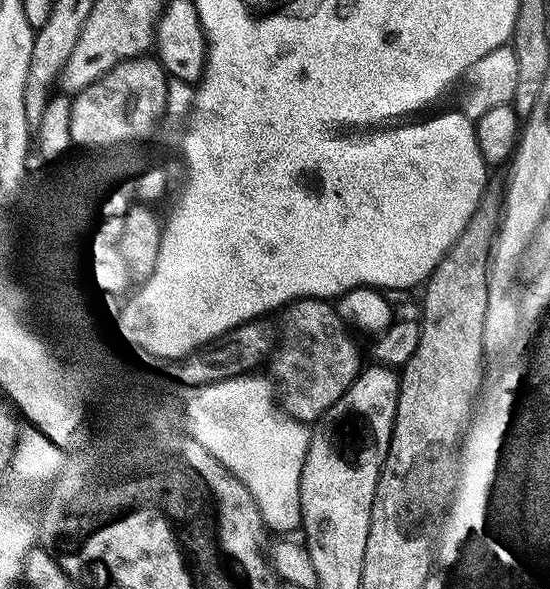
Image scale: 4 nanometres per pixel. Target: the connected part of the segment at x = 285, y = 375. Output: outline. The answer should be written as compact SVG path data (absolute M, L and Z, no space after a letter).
M301 297L291 302L283 313L284 318L278 321L276 348L267 362L266 373L280 409L296 421L316 423L360 376L360 349L350 335L350 326L338 317L331 300Z

